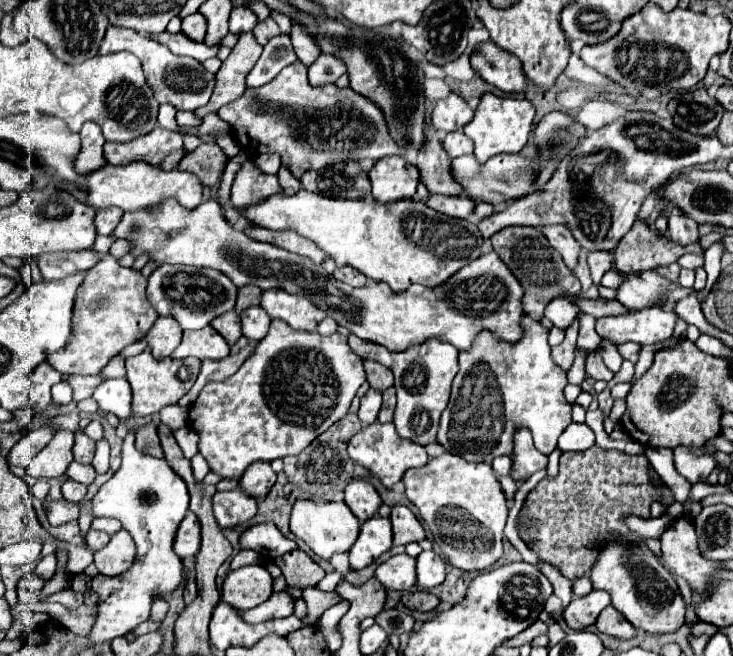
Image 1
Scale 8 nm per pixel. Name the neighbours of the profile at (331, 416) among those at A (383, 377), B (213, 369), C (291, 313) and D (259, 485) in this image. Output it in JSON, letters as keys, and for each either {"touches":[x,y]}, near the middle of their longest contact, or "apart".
{"A":{"touches":[364,370]},"B":{"touches":[225,378]},"C":{"touches":[292,327]},"D":{"touches":[252,463]}}

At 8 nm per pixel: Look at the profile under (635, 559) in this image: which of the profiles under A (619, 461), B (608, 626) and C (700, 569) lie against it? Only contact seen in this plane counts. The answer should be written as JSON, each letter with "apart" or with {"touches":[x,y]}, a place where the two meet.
{"A":{"touches":[622,541]},"B":{"touches":[624,618]},"C":{"touches":[668,568]}}

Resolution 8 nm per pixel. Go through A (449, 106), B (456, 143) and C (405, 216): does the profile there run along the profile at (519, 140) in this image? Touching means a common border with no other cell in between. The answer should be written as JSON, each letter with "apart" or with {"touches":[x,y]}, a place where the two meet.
{"A":{"touches":[470,121]},"B":{"touches":[470,138]},"C":"apart"}

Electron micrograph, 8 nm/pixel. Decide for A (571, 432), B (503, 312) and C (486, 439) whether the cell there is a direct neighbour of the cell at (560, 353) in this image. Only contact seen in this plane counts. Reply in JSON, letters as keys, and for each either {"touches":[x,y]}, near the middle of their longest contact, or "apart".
{"A":"apart","B":"apart","C":{"touches":[556,363]}}

